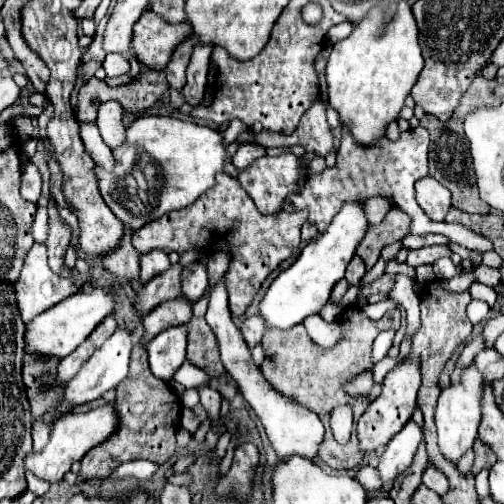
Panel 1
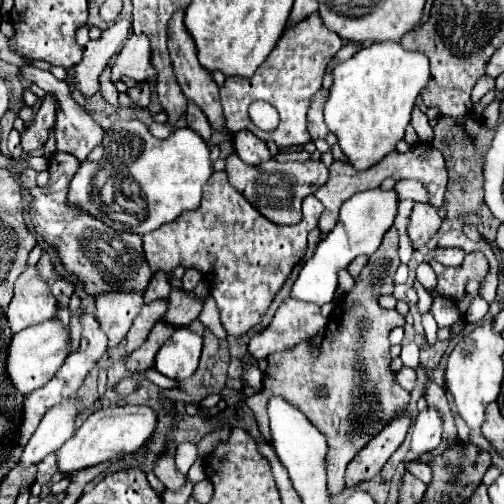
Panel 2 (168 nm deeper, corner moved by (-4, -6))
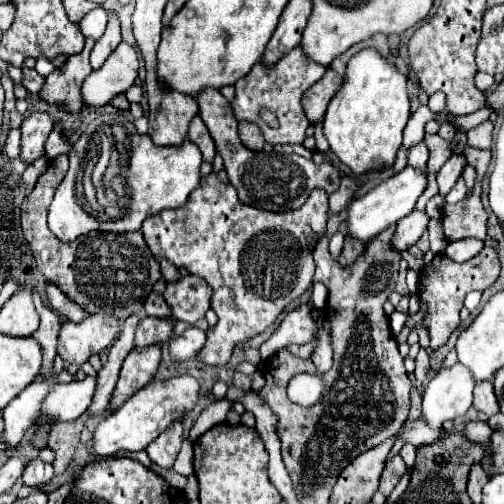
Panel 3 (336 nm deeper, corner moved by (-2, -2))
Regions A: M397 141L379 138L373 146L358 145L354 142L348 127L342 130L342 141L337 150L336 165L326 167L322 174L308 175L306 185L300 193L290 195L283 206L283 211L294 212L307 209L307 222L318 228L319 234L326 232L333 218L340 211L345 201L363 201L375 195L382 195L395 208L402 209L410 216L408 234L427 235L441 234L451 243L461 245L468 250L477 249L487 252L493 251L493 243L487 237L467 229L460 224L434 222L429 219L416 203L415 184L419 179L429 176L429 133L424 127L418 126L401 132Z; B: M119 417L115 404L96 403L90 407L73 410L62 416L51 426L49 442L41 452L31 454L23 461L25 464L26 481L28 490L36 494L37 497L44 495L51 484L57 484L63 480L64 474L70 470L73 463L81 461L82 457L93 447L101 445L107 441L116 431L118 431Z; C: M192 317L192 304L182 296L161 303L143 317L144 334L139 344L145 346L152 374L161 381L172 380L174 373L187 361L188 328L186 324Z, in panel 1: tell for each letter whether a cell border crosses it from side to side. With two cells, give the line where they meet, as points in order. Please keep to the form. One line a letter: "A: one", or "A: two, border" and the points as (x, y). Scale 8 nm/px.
A: one
B: two, border (28, 471), (31, 471), (50, 484)
C: two, border (185, 324), (170, 326), (162, 330), (145, 346)

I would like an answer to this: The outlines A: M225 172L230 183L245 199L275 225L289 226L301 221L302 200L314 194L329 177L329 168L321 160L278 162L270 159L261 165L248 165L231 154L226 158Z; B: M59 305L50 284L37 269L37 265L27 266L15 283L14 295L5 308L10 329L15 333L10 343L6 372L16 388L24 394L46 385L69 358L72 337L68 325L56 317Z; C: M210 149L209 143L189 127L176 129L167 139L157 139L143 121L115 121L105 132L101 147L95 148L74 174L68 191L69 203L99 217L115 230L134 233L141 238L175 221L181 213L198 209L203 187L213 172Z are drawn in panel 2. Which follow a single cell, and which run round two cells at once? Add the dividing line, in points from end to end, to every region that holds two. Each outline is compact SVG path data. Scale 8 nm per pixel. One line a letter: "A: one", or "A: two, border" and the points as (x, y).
A: one
B: two, border (55, 317), (31, 324), (15, 334)
C: one

